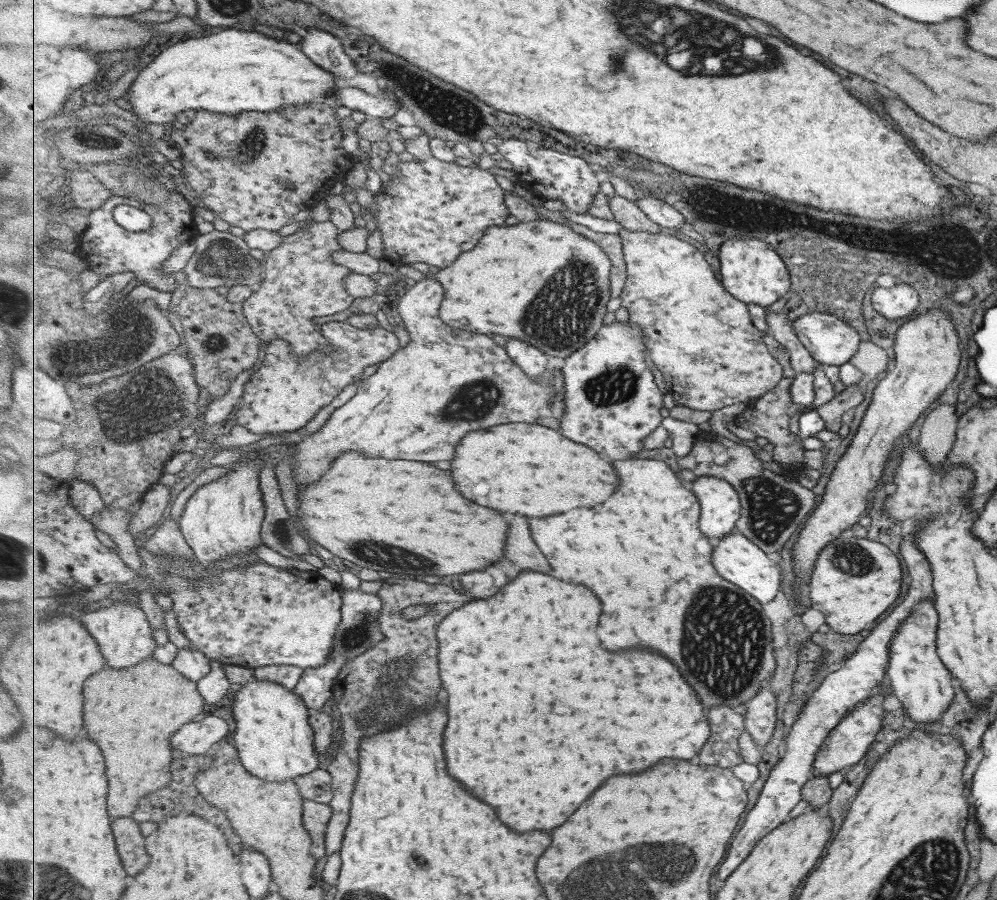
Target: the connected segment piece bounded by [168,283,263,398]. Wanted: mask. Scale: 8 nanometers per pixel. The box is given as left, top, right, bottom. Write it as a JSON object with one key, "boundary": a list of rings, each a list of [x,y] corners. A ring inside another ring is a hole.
{"boundary":[[[183,283],[171,293],[168,310],[175,312],[186,341],[186,354],[195,364],[196,380],[206,395],[219,398],[231,390],[237,375],[259,362],[263,340],[251,330],[244,313],[244,303],[229,302],[214,289],[199,289]]]}

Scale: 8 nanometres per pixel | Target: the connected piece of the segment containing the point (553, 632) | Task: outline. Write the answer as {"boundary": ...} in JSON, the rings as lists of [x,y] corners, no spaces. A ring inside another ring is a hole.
{"boundary":[[[533,570],[533,572],[521,572],[517,580],[513,580],[507,588],[503,588],[503,592],[499,592],[499,596],[493,596],[491,600],[473,600],[465,606],[456,608],[438,626],[438,639],[441,644],[439,666],[441,666],[443,686],[449,690],[447,706],[451,716],[447,726],[447,740],[445,740],[449,772],[459,782],[463,782],[465,788],[471,790],[475,796],[495,806],[501,820],[515,832],[559,828],[609,776],[641,772],[643,768],[647,770],[653,764],[657,764],[661,758],[691,760],[702,751],[705,742],[710,740],[712,726],[707,720],[705,706],[699,700],[697,692],[683,678],[677,664],[673,664],[669,658],[665,658],[659,652],[643,652],[639,648],[633,648],[631,652],[609,652],[601,648],[601,642],[597,636],[601,610],[603,610],[601,600],[587,586],[567,584],[549,574],[545,576],[543,572]]]}

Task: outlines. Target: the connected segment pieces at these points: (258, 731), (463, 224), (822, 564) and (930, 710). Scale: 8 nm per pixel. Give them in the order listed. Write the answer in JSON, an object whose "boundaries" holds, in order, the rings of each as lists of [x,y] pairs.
{"boundaries":[[[[253,678],[234,696],[234,744],[243,766],[268,781],[283,782],[297,775],[309,774],[325,765],[314,747],[315,731],[309,724],[309,707],[293,690],[273,681]]],[[[434,157],[424,161],[399,162],[397,167],[400,173],[381,184],[366,214],[376,218],[376,226],[383,235],[383,258],[393,264],[424,262],[439,269],[447,268],[463,253],[477,247],[487,228],[505,225],[510,208],[506,205],[506,193],[491,172],[478,166],[459,166],[453,161],[444,162]]],[[[851,529],[843,531],[837,539],[831,540],[819,552],[809,579],[809,600],[811,608],[818,610],[825,618],[825,624],[837,634],[855,634],[867,628],[881,612],[885,612],[891,602],[899,596],[901,588],[901,568],[897,558],[885,545],[863,538],[856,538]]],[[[919,602],[910,615],[899,623],[890,638],[888,648],[886,676],[889,679],[892,694],[902,704],[905,714],[914,722],[915,727],[938,722],[942,712],[953,698],[953,687],[949,685],[952,674],[945,668],[936,653],[936,610],[927,602]]]]}

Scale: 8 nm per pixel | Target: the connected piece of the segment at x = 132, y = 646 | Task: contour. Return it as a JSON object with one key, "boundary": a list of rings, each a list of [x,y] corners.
{"boundary":[[[135,596],[125,597],[123,601],[114,601],[112,605],[85,613],[81,615],[81,620],[89,628],[89,632],[95,636],[95,640],[101,644],[99,648],[113,668],[135,666],[142,660],[149,659],[157,648],[152,624],[149,624],[145,611],[140,607]]]}

